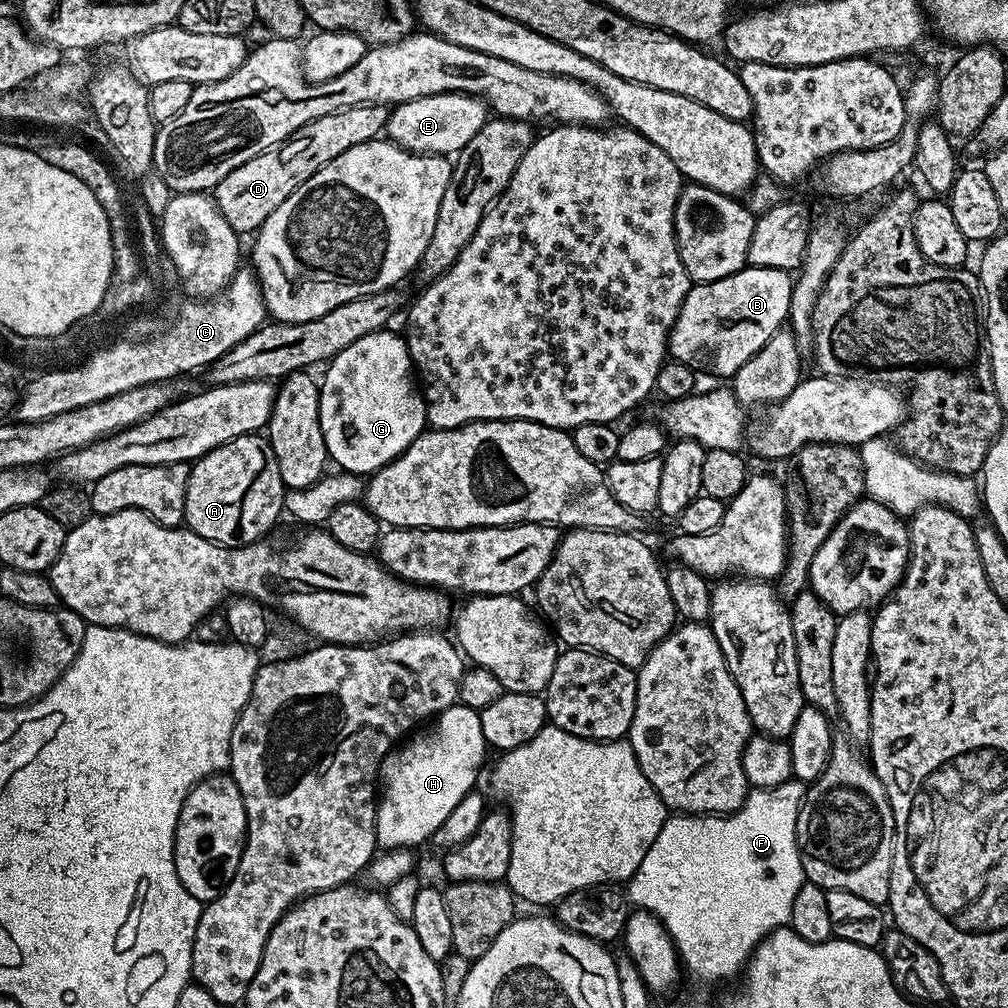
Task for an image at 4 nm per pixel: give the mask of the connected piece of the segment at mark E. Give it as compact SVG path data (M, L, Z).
M464 92L430 94L426 98L414 98L395 105L388 114L386 136L408 152L451 157L459 154L489 119L490 109L478 96L467 96Z

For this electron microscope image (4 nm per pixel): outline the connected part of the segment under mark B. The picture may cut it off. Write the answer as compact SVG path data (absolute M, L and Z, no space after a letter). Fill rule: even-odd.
M745 266L741 268L739 272L730 274L721 280L706 280L693 283L688 289L686 298L680 307L678 318L674 322L674 326L668 335L668 356L671 357L671 359L682 362L686 366L690 366L700 374L703 374L703 372L709 372L712 376L725 376L725 378L735 376L736 371L738 371L739 368L744 365L744 363L751 358L756 351L758 351L758 349L762 346L766 346L766 342L774 333L781 331L781 329L785 327L788 319L788 307L790 306L790 294L792 293L792 281L793 277L789 275L789 273L778 270L777 268L753 268L751 266Z

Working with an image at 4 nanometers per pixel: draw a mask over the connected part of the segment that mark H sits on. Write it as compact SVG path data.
M459 702L451 704L431 723L421 727L415 735L405 739L399 747L389 752L388 757L380 763L378 777L380 797L376 806L377 845L384 850L390 848L412 850L415 849L415 844L430 839L451 818L452 811L467 798L468 791L475 786L476 779L480 776L480 767L484 764L484 752L486 753L486 745L480 713Z

